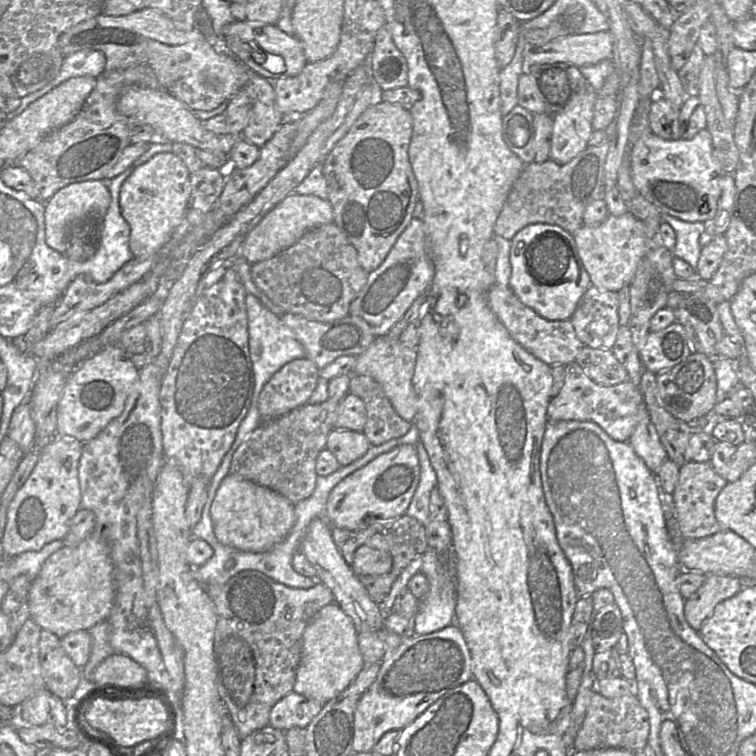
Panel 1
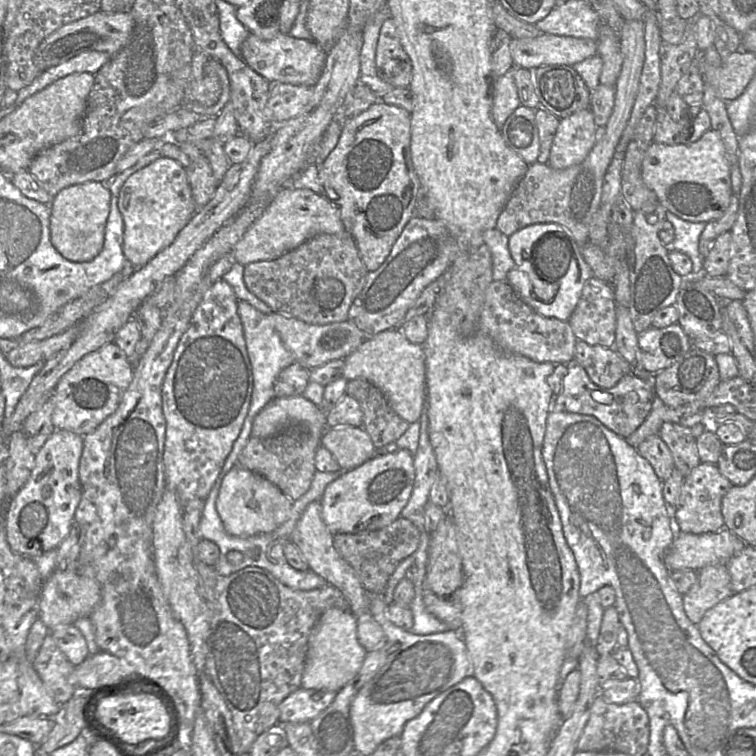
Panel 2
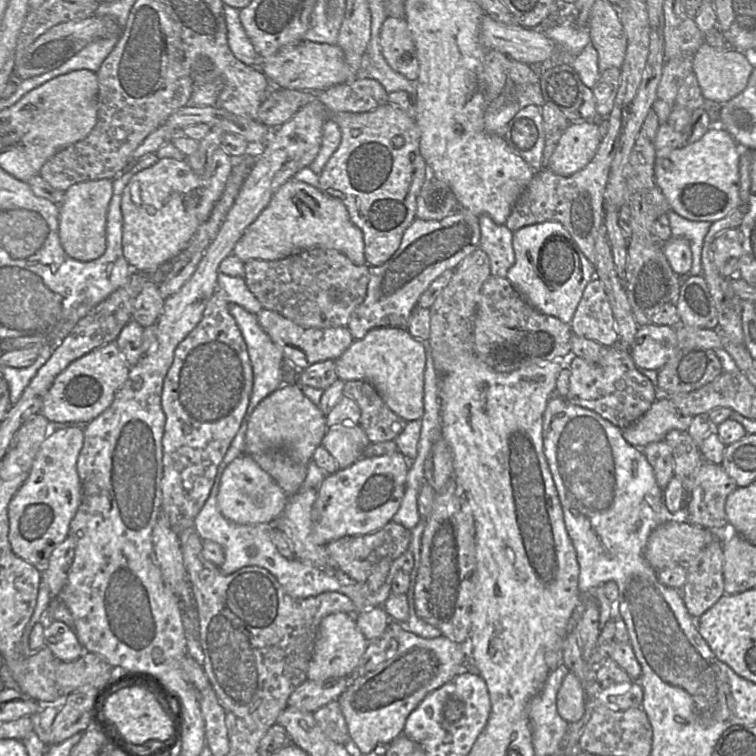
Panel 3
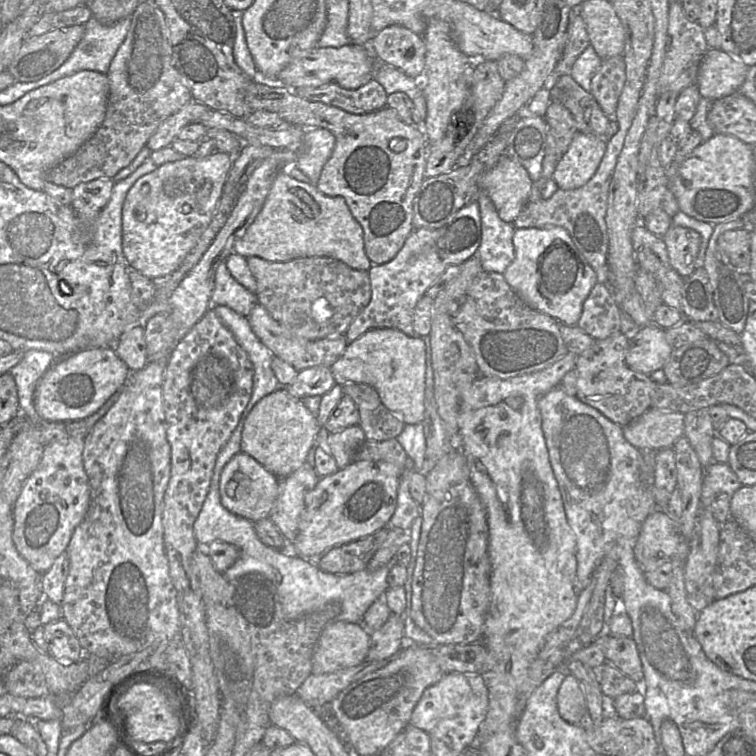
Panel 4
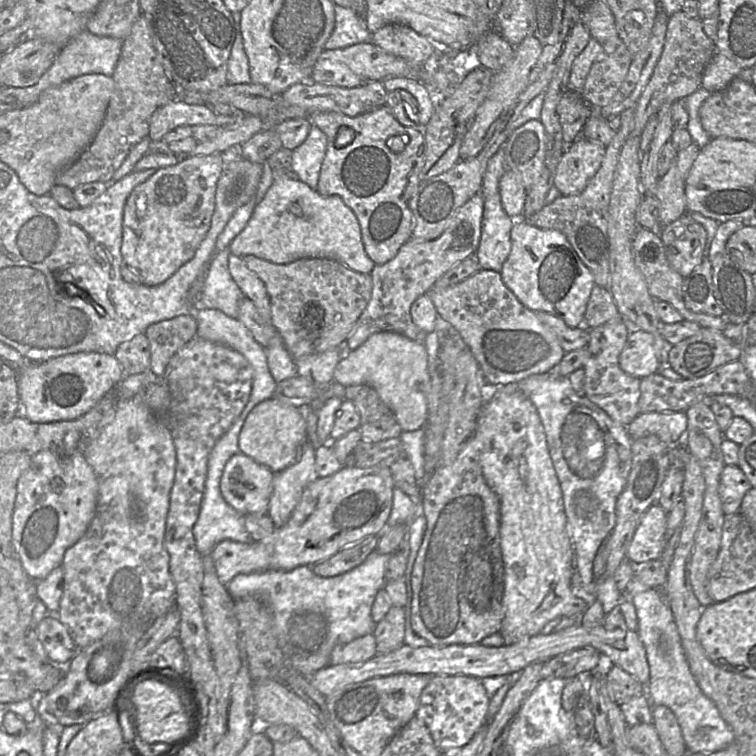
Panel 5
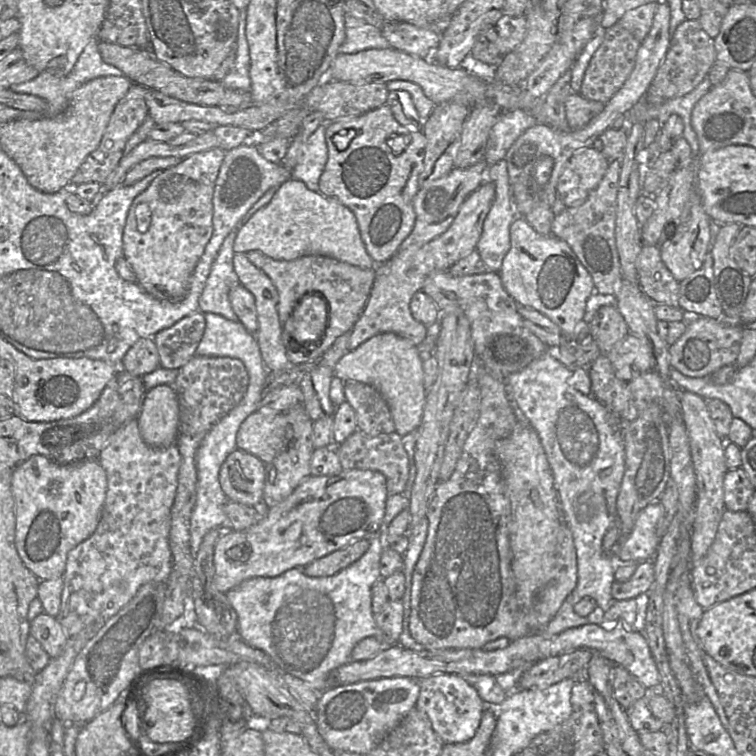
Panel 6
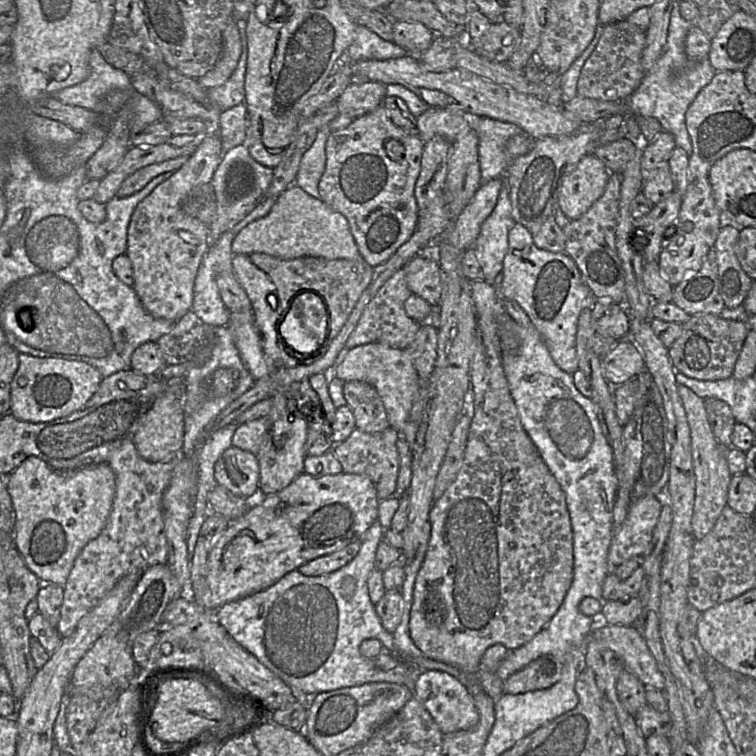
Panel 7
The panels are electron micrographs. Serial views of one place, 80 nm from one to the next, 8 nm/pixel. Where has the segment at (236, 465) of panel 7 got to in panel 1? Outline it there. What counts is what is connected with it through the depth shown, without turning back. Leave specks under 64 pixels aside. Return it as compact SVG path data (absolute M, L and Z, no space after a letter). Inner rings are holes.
M228 474L221 481L211 504L214 534L223 545L262 553L280 543L294 522L294 505L279 493L245 478Z

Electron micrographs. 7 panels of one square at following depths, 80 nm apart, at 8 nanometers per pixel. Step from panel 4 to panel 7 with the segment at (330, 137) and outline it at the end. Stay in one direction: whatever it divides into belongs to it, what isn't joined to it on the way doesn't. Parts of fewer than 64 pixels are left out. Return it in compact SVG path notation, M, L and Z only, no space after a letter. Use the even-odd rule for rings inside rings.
M319 128L315 141L304 153L295 178L298 185L307 194L321 199L319 194L319 181L326 166L326 142L329 132L325 128Z

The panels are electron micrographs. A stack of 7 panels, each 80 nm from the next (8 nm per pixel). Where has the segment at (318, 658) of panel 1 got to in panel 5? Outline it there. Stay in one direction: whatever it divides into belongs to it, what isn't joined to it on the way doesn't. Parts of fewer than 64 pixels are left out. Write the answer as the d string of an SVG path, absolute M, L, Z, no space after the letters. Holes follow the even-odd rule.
M367 634L337 645L331 653L329 665L363 663L376 655L376 639L373 634Z

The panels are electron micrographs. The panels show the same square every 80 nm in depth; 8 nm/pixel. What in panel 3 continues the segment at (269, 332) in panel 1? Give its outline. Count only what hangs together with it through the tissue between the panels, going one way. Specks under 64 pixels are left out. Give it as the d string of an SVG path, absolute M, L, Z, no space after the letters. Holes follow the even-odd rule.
M234 303L229 304L229 311L232 317L235 319L241 334L244 338L244 341L247 346L248 355L252 364L253 369L253 388L252 393L250 396L249 405L247 408L247 411L245 413L245 416L247 416L247 412L254 411L256 406L268 395L276 391L278 388L280 388L282 383L282 376L284 371L284 364L286 363L282 350L271 340L271 338L268 336L268 334L262 329L260 324L258 323L256 314L253 314L247 310L245 310L242 306Z

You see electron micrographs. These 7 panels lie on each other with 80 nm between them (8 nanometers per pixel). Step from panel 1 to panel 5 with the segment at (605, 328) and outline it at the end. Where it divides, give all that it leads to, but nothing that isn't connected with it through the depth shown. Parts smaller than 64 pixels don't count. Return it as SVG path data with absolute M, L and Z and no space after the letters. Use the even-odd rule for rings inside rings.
M595 284L587 303L581 327L589 330L617 318L621 317L610 289Z

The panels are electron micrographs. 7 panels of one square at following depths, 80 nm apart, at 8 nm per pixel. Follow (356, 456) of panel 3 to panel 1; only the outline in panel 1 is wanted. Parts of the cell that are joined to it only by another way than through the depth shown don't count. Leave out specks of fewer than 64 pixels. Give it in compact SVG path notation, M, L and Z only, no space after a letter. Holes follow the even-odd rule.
M334 428L326 440L326 448L335 456L340 466L346 466L361 458L370 446L362 431Z

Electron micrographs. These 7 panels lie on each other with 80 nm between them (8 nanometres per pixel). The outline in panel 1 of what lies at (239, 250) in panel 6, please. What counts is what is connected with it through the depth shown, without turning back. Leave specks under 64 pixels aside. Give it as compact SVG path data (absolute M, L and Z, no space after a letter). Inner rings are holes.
M287 195L246 235L239 256L249 264L270 259L296 243L308 230L334 223L333 209L328 200L314 195Z

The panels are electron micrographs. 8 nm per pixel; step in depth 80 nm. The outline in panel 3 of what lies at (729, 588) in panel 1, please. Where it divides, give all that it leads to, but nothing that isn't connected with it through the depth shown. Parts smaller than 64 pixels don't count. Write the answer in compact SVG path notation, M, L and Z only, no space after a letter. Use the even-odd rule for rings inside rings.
M716 538L685 565L687 579L681 593L692 617L699 618L724 595L723 561L722 541Z

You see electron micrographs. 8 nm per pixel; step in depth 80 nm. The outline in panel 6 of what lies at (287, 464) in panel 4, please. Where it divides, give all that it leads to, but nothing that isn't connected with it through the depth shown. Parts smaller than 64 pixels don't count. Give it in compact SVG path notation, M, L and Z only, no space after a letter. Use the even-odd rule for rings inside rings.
M256 410L241 423L236 447L267 464L287 446L290 436L285 412Z

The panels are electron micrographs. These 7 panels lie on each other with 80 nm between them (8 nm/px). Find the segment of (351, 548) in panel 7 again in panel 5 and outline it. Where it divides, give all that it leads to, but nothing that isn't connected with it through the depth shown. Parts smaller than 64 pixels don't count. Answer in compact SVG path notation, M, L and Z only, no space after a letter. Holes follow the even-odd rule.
M371 535L359 542L347 546L328 559L312 567L313 572L320 577L333 577L357 567L376 548L379 536Z

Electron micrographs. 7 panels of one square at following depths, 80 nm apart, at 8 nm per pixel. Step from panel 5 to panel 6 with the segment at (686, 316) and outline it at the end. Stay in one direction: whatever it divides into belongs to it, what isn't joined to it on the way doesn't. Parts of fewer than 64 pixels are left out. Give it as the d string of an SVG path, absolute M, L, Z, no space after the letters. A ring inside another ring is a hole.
M642 245L636 259L636 269L641 290L654 304L680 308L680 282L663 263L659 245Z

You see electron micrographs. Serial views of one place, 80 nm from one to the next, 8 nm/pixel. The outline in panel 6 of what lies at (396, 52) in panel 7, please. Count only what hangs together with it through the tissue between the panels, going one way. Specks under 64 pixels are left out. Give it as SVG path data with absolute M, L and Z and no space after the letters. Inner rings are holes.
M345 14L346 38L339 53L354 54L367 49L388 49L389 42L382 36L381 29L365 21Z

